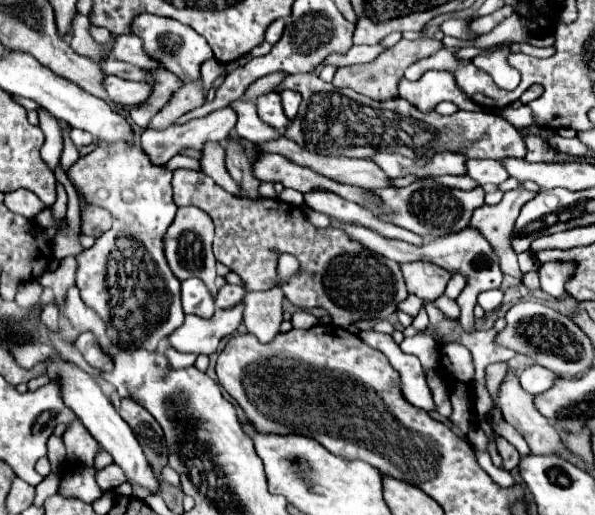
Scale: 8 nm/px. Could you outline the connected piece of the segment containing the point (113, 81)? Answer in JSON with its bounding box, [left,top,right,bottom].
[102,75,150,105]

